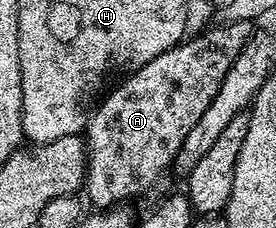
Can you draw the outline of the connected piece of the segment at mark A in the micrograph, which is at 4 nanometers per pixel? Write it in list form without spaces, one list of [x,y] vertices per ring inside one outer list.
[[[252,21],[217,23],[214,29],[209,29],[198,37],[190,36],[174,49],[168,49],[163,55],[151,59],[151,63],[128,74],[118,89],[110,88],[104,94],[103,100],[92,110],[89,124],[83,133],[87,146],[83,193],[89,196],[93,207],[98,210],[112,209],[122,203],[129,203],[132,197],[147,192],[168,171],[169,165],[171,169],[176,162],[179,147],[183,147],[183,139],[187,139],[191,127],[199,123],[203,111],[207,111],[211,99],[215,99],[231,63],[235,63],[254,32],[255,25]]]

